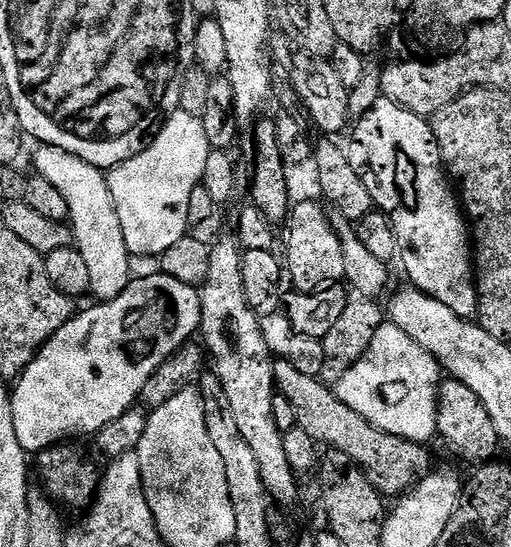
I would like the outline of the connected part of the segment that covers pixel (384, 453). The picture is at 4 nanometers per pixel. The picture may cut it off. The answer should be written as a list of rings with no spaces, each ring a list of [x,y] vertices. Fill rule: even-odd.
[[[316,392],[308,400],[308,408],[312,415],[306,420],[304,430],[314,438],[317,445],[325,444],[336,452],[341,452],[348,460],[353,460],[368,475],[368,480],[377,493],[385,497],[399,497],[408,491],[413,484],[429,475],[432,460],[428,457],[428,448],[414,440],[395,438],[356,419],[347,409],[333,401],[328,402],[322,393]],[[395,438],[396,440],[392,439]],[[385,492],[385,493],[384,493]]]

